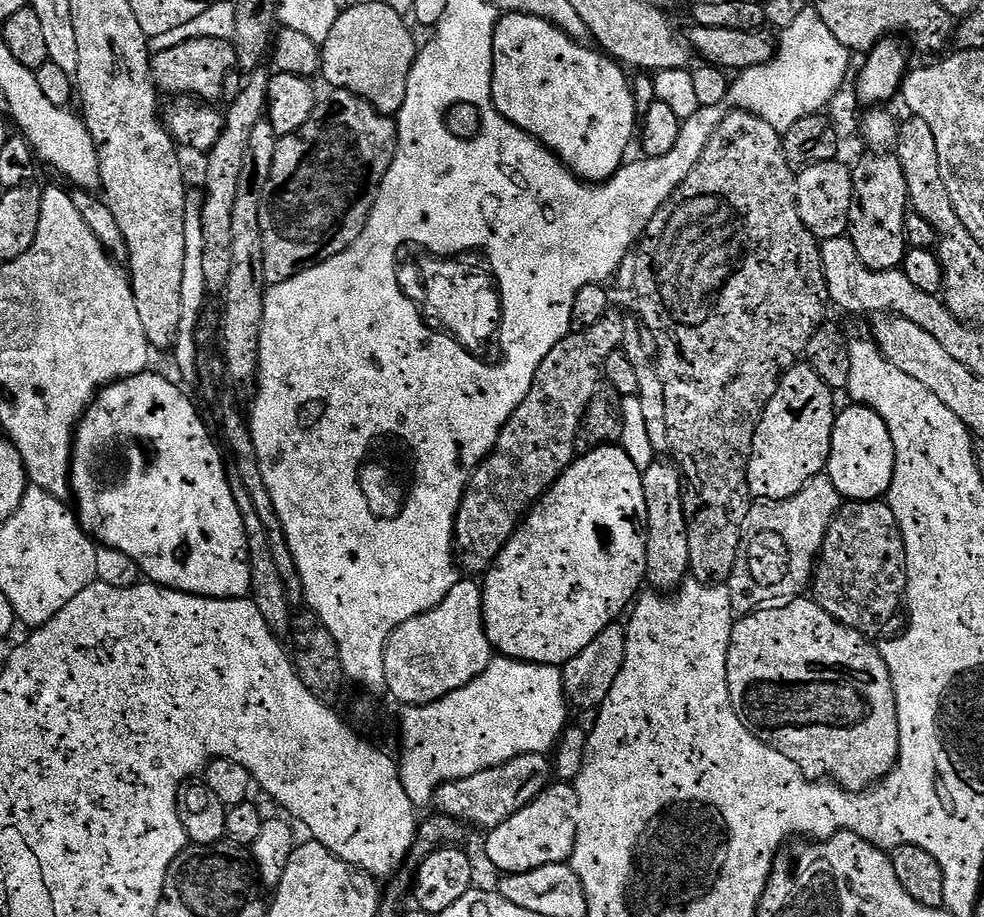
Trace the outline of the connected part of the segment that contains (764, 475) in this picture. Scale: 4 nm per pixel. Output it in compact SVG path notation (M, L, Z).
M798 362L780 379L774 398L766 406L754 434L752 457L748 463L748 491L757 501L789 500L806 486L815 476L821 475L828 467L832 431L836 425L838 407L834 390L814 374L807 362Z

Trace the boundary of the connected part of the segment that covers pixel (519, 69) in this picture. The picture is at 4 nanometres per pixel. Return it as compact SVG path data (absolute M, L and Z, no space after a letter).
M521 12L501 15L492 47L492 101L502 118L546 145L575 176L589 184L603 184L624 167L632 135L638 132L633 85L617 61L587 43L571 40L542 18Z

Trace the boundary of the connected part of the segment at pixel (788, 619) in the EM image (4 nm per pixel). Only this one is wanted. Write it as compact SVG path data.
M797 598L781 603L779 606L765 606L741 615L732 624L732 641L726 658L726 674L728 675L728 689L730 702L738 714L738 718L762 742L771 744L778 754L786 754L790 762L797 764L803 772L816 778L827 777L831 783L838 784L848 792L863 792L874 784L880 783L885 776L892 773L896 759L900 753L900 739L898 738L898 706L894 698L894 686L890 678L890 670L880 656L879 647L871 644L869 637L863 632L848 628L838 622L812 598Z

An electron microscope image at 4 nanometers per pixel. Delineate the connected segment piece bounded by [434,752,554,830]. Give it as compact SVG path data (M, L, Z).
M545 753L522 754L497 768L486 768L477 776L444 785L434 797L434 808L439 815L449 816L468 826L477 824L483 830L491 830L534 802L534 798L542 795L553 780L554 764Z

